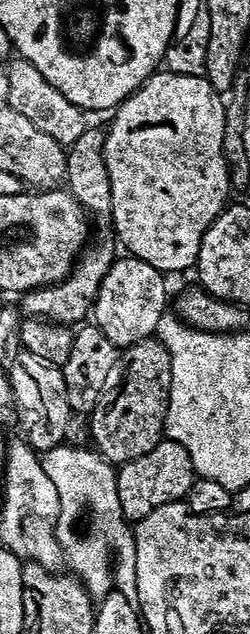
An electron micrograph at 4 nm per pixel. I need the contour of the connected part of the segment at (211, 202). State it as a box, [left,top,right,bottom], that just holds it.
[104,68,230,272]

